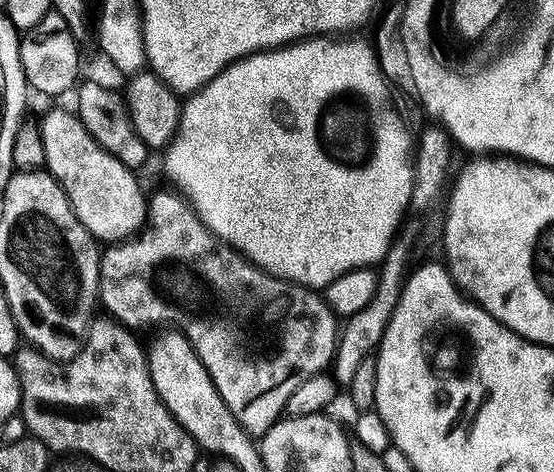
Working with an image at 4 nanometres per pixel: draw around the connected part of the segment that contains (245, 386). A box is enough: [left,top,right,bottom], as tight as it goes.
[99,193,341,430]

